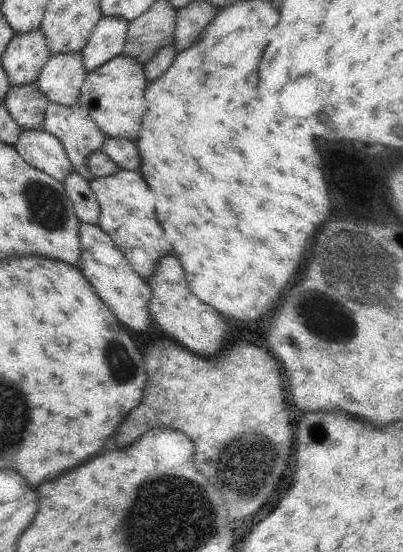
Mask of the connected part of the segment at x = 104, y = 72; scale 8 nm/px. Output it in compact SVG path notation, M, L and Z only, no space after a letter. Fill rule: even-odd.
M118 54L100 68L87 72L78 106L82 112L86 112L86 116L90 116L90 120L94 120L94 124L98 124L98 128L102 128L102 136L105 138L112 136L136 142L146 110L146 86L148 82L142 64L134 60L134 56Z

